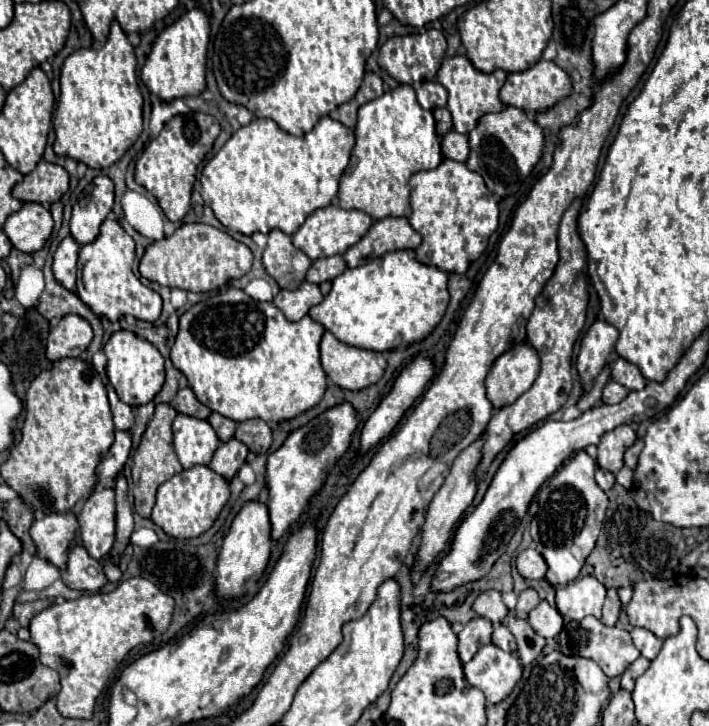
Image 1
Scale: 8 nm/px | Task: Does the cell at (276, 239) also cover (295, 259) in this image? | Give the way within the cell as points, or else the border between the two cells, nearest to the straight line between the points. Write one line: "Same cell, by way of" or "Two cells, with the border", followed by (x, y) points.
Same cell, by way of (288, 247)

